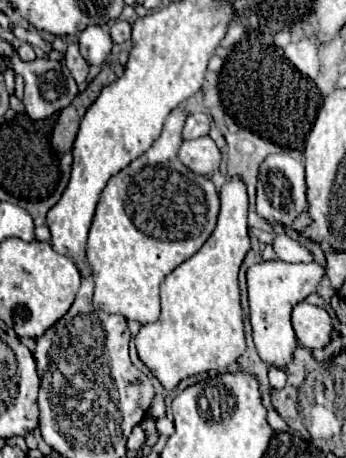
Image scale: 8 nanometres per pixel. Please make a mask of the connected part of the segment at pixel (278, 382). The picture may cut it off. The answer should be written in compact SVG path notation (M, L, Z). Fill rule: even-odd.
M276 367L268 369L268 377L270 377L272 389L276 389L276 391L280 391L286 385L286 373L280 371L280 369L276 369Z

